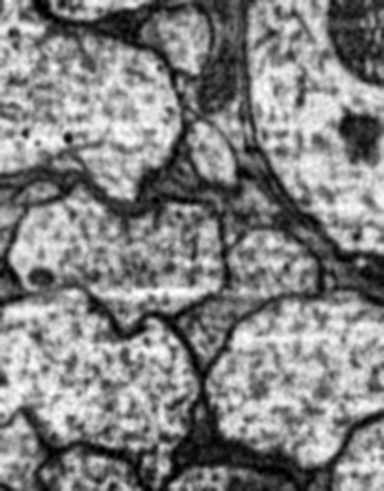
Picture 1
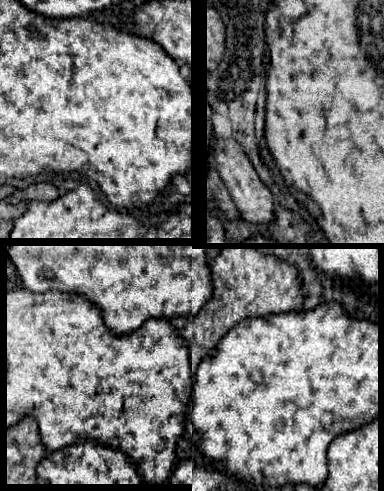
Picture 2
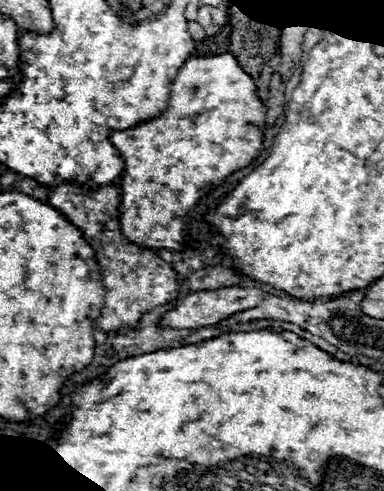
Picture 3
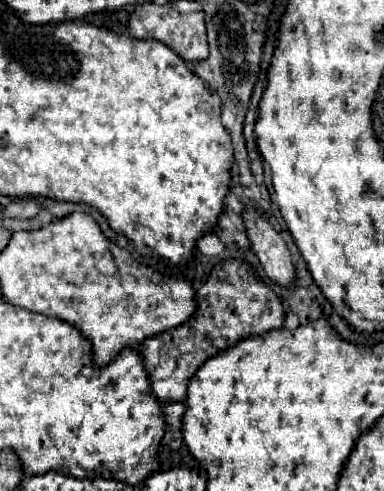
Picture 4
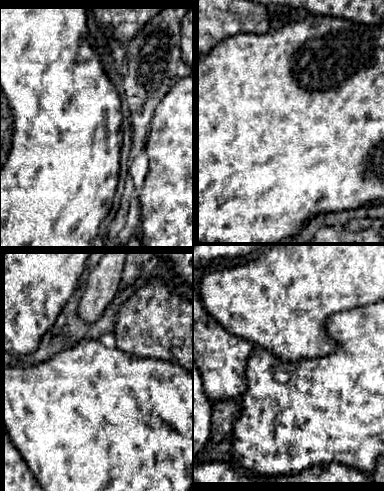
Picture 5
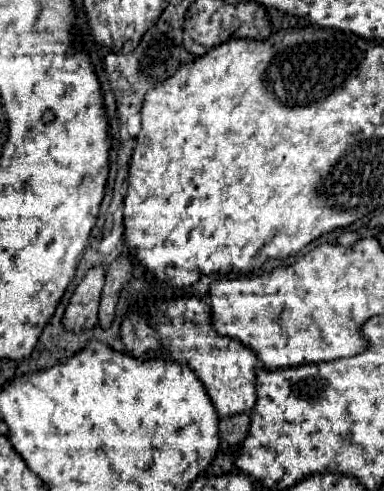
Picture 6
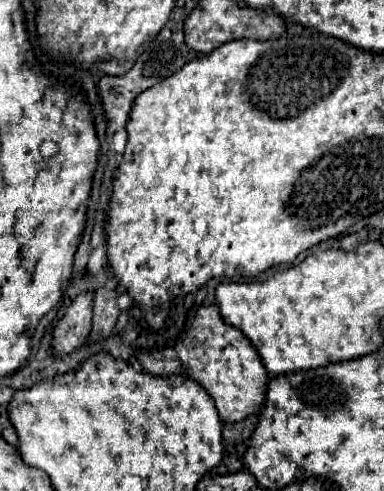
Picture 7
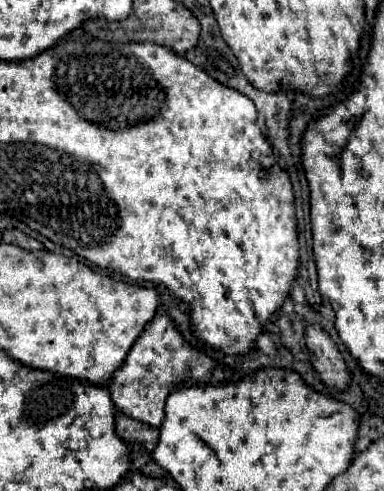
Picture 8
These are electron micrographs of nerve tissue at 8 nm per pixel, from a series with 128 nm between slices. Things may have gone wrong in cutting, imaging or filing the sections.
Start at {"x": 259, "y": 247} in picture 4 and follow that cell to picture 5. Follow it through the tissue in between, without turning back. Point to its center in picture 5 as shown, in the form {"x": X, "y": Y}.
{"x": 102, "y": 283}

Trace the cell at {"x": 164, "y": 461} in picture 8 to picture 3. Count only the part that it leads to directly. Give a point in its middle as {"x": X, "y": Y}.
{"x": 22, "y": 285}

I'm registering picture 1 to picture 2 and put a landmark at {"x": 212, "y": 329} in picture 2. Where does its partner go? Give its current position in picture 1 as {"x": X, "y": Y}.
{"x": 218, "y": 326}

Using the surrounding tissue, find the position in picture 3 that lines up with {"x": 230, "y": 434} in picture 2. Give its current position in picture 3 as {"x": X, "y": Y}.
{"x": 2, "y": 238}

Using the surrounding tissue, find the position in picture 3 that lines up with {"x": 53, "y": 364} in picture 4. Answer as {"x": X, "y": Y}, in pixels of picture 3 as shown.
{"x": 116, "y": 80}

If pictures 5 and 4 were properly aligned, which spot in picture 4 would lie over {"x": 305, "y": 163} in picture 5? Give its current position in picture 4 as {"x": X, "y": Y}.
{"x": 85, "y": 167}

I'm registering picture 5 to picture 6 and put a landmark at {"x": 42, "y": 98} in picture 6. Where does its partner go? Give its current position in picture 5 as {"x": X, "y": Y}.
{"x": 43, "y": 106}

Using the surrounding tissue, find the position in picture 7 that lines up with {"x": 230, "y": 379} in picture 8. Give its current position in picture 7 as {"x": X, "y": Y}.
{"x": 153, "y": 379}

